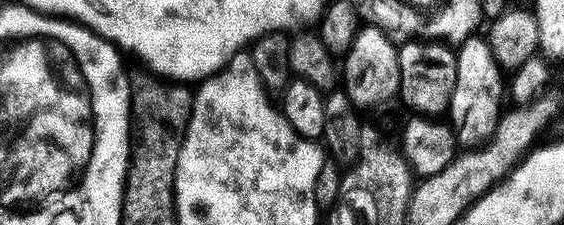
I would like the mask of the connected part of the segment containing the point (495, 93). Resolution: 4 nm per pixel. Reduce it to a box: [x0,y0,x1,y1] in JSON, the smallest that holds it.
[449,35,505,147]

